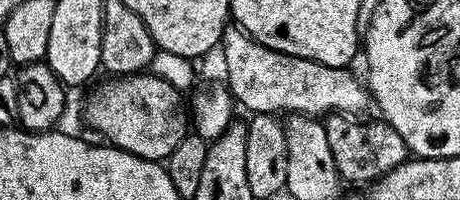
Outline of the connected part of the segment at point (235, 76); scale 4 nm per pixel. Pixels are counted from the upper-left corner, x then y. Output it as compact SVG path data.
M229 26L224 29L224 37L220 39L218 52L224 55L224 76L227 88L232 98L242 109L249 108L249 113L270 112L273 114L295 114L324 118L329 114L360 114L370 108L370 93L365 81L360 80L348 68L326 66L322 62L314 62L306 58L298 58L290 54L282 54L278 50L270 50L262 46L252 36L249 36L239 26Z

